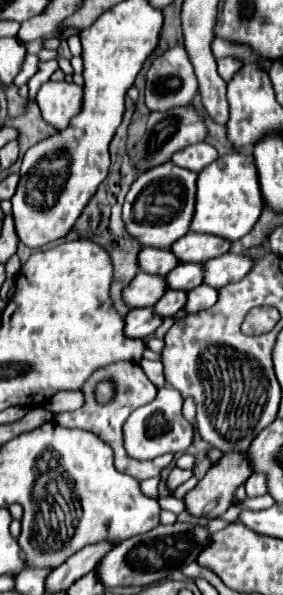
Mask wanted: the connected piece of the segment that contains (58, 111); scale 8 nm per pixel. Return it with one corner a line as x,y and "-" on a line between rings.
48,81
40,87
36,103
46,123
54,129
66,129
68,121
82,109
82,89
76,83

